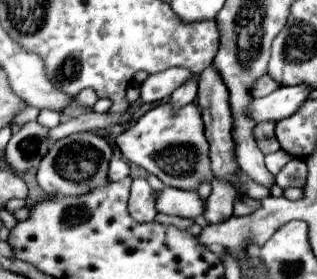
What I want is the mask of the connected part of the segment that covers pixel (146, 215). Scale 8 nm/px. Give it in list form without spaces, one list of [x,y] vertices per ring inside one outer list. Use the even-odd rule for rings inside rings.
[[[134,179],[128,199],[128,213],[138,223],[148,223],[154,219],[154,189],[146,183],[146,179]]]

